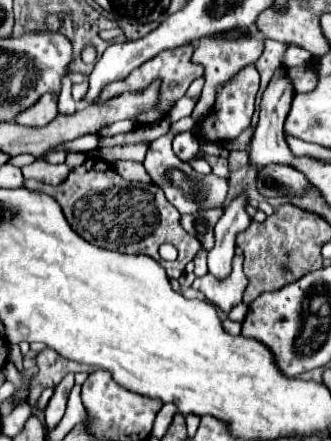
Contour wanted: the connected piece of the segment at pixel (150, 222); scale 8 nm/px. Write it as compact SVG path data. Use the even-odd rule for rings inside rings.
M88 157L84 165L74 167L68 179L58 187L50 187L32 179L28 179L24 185L30 191L40 191L54 197L60 203L70 227L88 243L120 253L144 253L156 259L172 279L178 279L184 273L186 263L192 261L200 249L200 241L180 227L180 213L166 201L158 185L124 181L118 177L114 167L104 163L100 157ZM162 243L172 243L178 249L176 261L166 263L160 259L158 247Z

